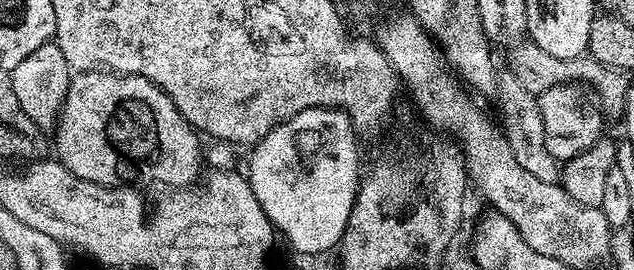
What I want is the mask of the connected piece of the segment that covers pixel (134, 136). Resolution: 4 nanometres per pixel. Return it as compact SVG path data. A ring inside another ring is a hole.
M100 68L81 71L69 82L61 115L55 126L57 153L60 162L79 179L96 185L121 187L133 183L137 176L145 181L158 181L165 187L189 187L201 173L201 141L175 103L155 83L128 73L102 71Z

